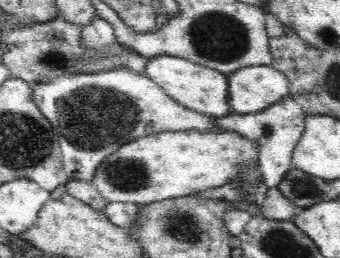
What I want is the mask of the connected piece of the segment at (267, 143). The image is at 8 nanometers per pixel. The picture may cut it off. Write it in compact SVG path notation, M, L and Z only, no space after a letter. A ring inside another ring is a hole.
M284 97L278 103L257 111L256 113L234 114L228 113L224 117L213 118L214 124L224 129L233 129L255 141L259 147L259 169L263 181L268 188L276 188L285 178L286 173L291 170L292 151L305 130L305 113L301 105L291 99Z

